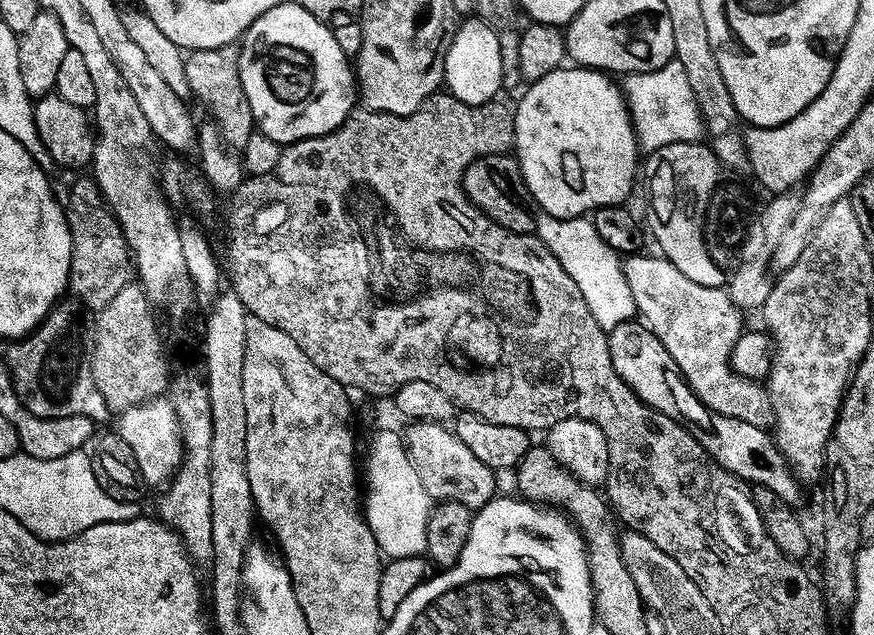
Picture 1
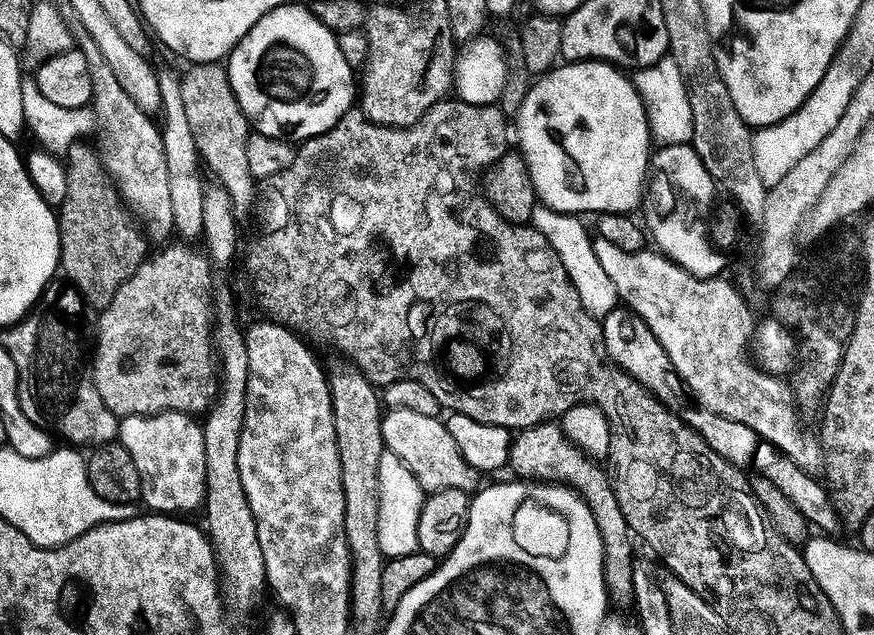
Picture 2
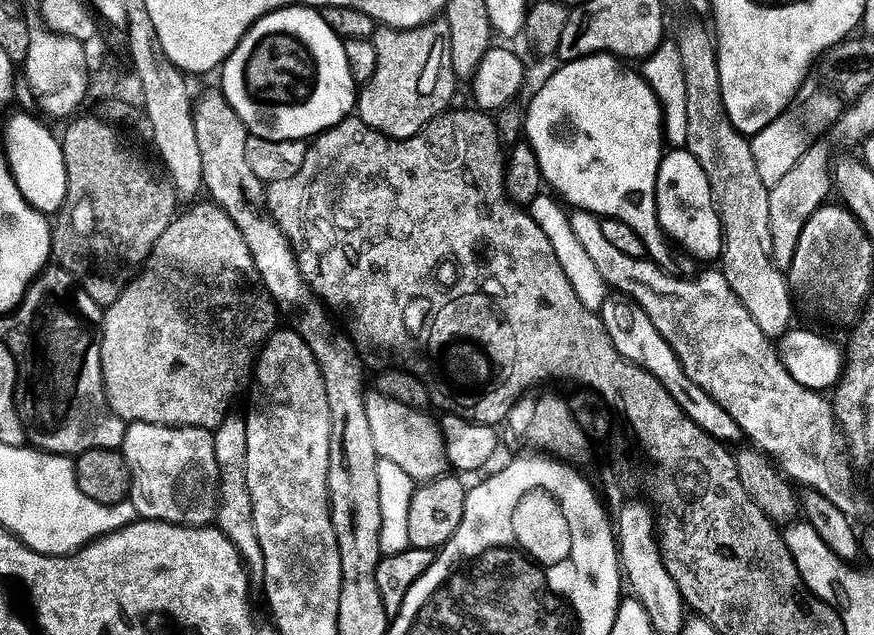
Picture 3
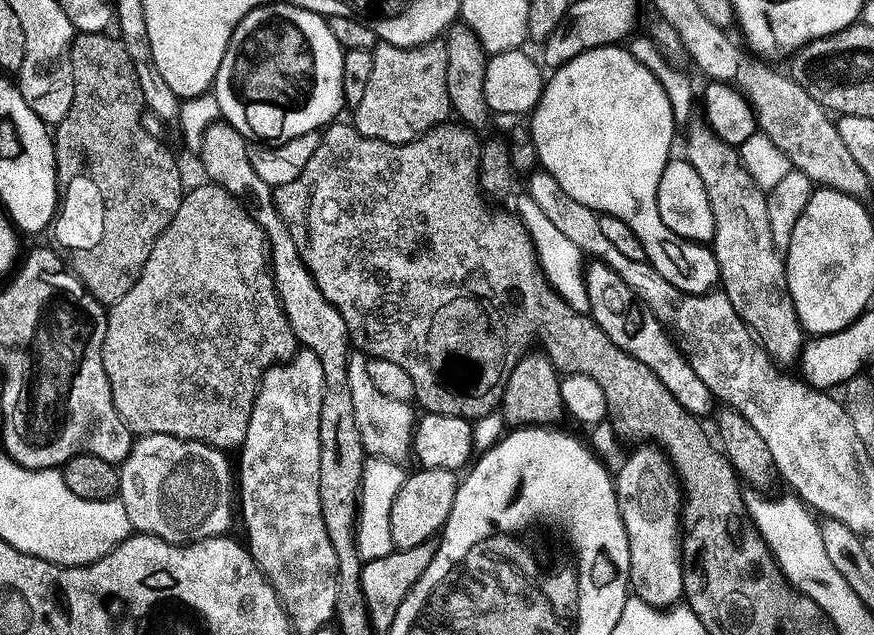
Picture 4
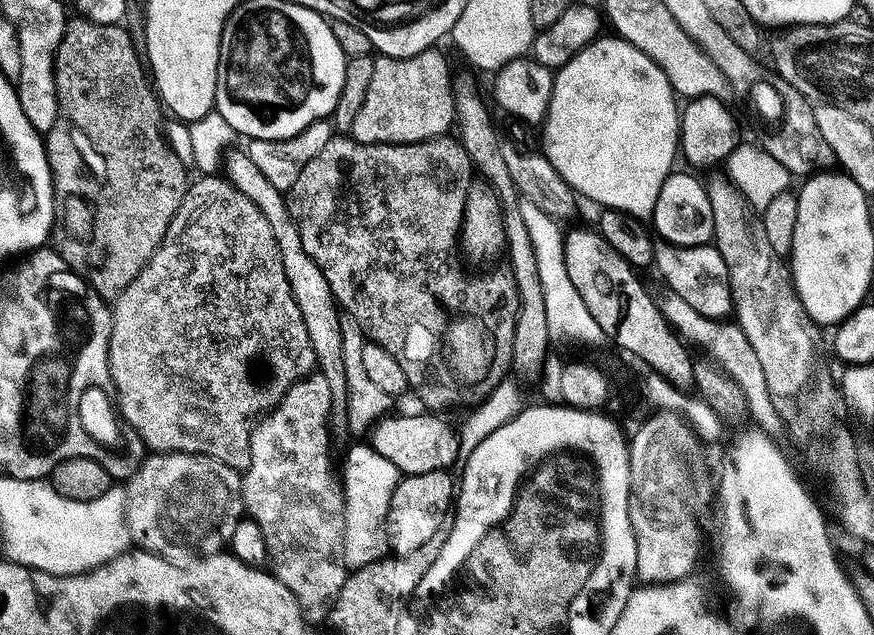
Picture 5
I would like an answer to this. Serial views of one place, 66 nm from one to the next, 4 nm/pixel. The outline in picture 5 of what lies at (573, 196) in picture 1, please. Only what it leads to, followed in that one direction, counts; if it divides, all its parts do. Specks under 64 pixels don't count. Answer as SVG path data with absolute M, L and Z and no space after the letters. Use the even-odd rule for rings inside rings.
M601 38L595 44L585 48L582 52L577 52L571 57L572 60L565 66L561 72L555 73L556 85L554 86L554 94L550 102L550 110L542 125L542 152L548 157L548 161L554 166L554 170L558 170L558 174L562 174L562 178L576 192L577 197L593 200L599 207L604 210L613 212L625 212L631 216L637 216L639 220L647 221L651 217L653 210L658 206L658 198L662 186L667 182L668 177L672 175L677 167L676 156L681 155L680 147L680 125L682 123L682 108L678 103L678 95L672 88L670 78L666 76L662 69L651 60L640 49L636 49L630 42L613 38L607 40ZM661 243L656 250L654 268L668 283L667 291L678 294L678 298L682 298L682 302L687 302L693 310L698 310L698 314L721 322L733 315L730 270L726 266L726 258L722 258L715 247L674 248L671 244Z

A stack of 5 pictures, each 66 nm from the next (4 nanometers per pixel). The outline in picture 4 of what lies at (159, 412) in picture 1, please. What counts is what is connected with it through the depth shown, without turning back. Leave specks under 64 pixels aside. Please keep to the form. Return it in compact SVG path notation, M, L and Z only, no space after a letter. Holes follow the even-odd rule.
M166 434L139 437L133 443L132 453L130 453L120 468L120 494L118 497L126 506L126 514L130 517L130 526L133 533L141 536L153 536L159 540L165 540L171 544L179 544L181 546L197 544L203 540L213 540L219 536L228 536L231 533L232 523L238 520L238 480L234 475L234 468L228 465L228 460L224 456L227 455L221 449L212 448L209 444L203 444L202 442L183 440L182 438L174 438Z

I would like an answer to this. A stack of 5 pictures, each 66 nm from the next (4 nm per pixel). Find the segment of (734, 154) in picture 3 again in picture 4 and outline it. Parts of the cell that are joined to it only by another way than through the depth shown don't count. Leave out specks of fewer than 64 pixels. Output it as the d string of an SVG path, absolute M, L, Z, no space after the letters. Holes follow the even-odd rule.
M707 123L696 124L688 132L688 152L686 159L698 170L702 186L710 198L710 210L714 210L716 238L714 251L720 267L720 283L724 295L730 298L734 310L747 324L752 335L759 340L769 356L781 366L794 365L801 359L806 345L806 333L800 325L790 290L787 288L785 257L774 246L774 234L770 231L770 210L765 189L757 186L754 178L746 170L743 155L733 145L728 144L712 131Z

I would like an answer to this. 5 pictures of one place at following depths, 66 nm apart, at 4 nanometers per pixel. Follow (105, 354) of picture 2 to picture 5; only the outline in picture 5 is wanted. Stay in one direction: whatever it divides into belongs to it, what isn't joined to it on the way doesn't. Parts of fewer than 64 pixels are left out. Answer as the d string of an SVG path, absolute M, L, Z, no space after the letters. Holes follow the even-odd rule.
M201 175L198 180L200 181L197 184L196 181L189 183L186 198L174 222L170 222L170 230L154 258L150 258L146 270L142 270L136 281L114 301L113 336L107 339L109 356L106 366L112 375L114 400L118 405L119 415L131 431L140 435L145 449L156 454L181 452L209 456L243 474L250 466L252 431L258 421L279 406L299 380L313 375L318 365L314 346L310 342L310 333L306 330L306 322L302 322L302 310L298 310L298 302L294 302L290 278L286 278L286 266L282 266L282 254L278 250L274 230L270 230L270 222L266 222L266 214L262 214L262 210L258 210L258 206L254 206L254 202L250 202L250 198L246 198L246 194L242 194L242 190L238 190L223 175Z

